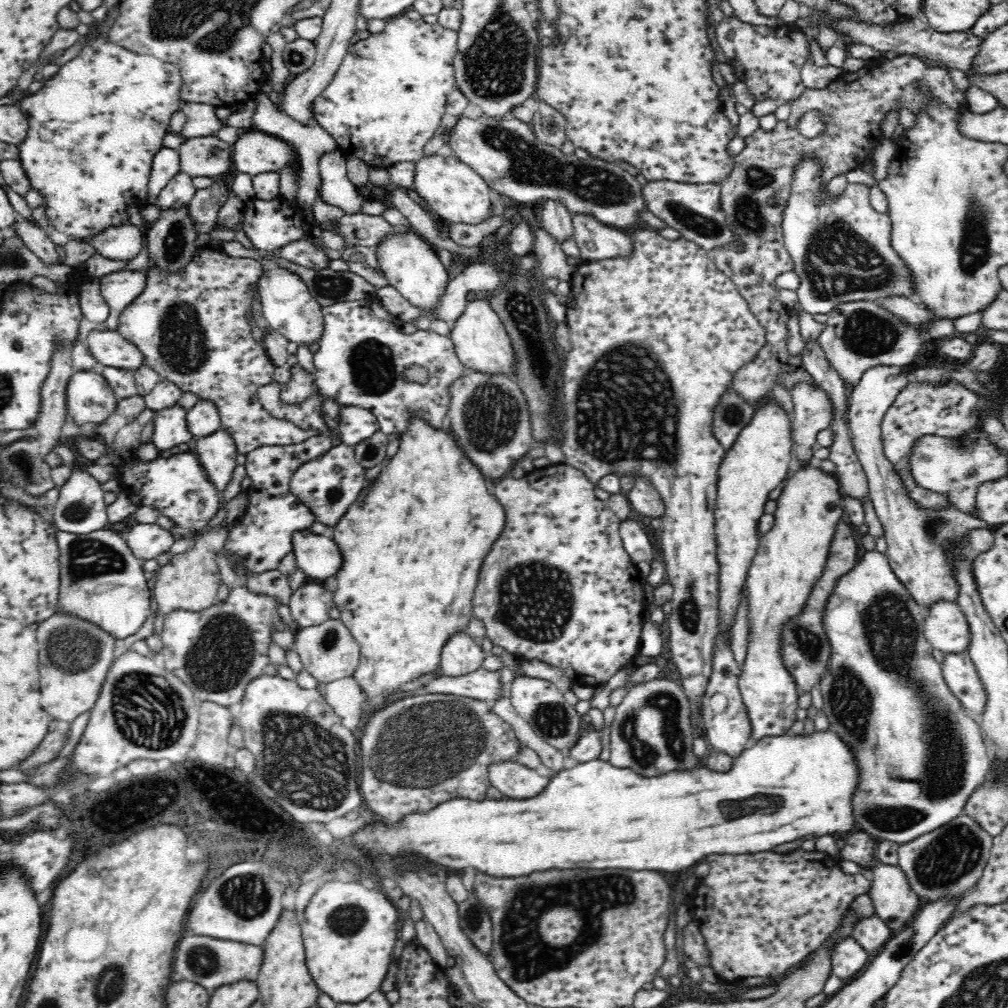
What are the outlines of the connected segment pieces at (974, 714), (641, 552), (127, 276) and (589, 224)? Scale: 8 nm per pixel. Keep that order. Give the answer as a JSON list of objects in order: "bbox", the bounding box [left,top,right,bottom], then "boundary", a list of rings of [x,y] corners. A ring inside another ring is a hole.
[{"bbox":[940,649,987,723],"boundary":[[[967,649],[960,653],[946,653],[946,657],[940,663],[940,666],[948,688],[960,701],[964,712],[977,723],[980,723],[987,702],[986,689],[968,652],[969,650]]]},{"bbox":[619,520,654,577],"boundary":[[[624,520],[619,527],[619,536],[623,541],[624,549],[628,552],[631,561],[646,577],[650,573],[650,564],[654,562],[654,550],[648,534],[644,528],[634,520]]]},{"bbox":[100,269,146,330],"boundary":[[[126,269],[110,273],[100,279],[101,295],[110,308],[109,318],[105,322],[108,330],[117,330],[122,312],[144,292],[146,284],[145,272]]]},{"bbox":[572,214,632,261],"boundary":[[[572,214],[572,234],[583,261],[602,260],[632,254],[626,231],[610,227],[593,214]]]}]

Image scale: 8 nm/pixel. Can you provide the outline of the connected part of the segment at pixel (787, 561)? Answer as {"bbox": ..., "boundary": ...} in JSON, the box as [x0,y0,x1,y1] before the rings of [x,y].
{"bbox":[739,464,844,742],"boundary":[[[800,464],[798,470],[785,478],[780,495],[775,500],[774,527],[761,538],[758,551],[748,568],[745,584],[748,587],[749,644],[744,670],[739,676],[739,689],[752,725],[752,742],[768,736],[786,734],[797,720],[796,708],[799,707],[797,700],[800,690],[796,688],[792,675],[784,667],[779,654],[778,636],[785,621],[802,612],[806,598],[823,573],[836,528],[842,522],[844,514],[844,497],[841,493],[841,486],[835,474],[824,471],[820,466]]]}

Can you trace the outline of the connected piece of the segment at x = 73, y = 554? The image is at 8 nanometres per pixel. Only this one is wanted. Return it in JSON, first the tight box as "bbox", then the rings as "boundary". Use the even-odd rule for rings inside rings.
{"bbox":[58,530,150,640],"boundary":[[[96,530],[90,534],[70,534],[58,531],[59,574],[58,615],[68,615],[92,623],[112,637],[122,640],[135,635],[150,616],[150,576],[143,572],[142,562],[130,551],[128,544],[111,530]]]}

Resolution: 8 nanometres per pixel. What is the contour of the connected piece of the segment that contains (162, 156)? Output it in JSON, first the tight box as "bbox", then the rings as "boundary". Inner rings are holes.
{"bbox":[149,147,182,203],"boundary":[[[164,147],[153,158],[152,174],[150,174],[149,202],[156,203],[160,191],[168,185],[172,178],[182,172],[180,157],[176,149]]]}

